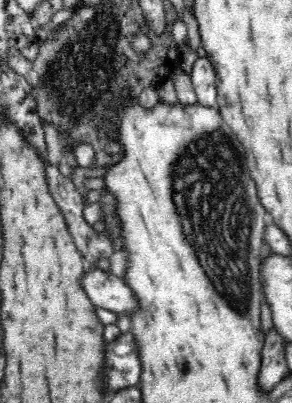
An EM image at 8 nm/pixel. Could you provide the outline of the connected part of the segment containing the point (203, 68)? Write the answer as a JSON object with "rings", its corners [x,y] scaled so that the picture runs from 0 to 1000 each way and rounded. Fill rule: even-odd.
{"rings":[[[678,144],[647,186],[675,241],[675,256],[719,268],[743,266],[743,194],[729,161],[705,144]]]}

